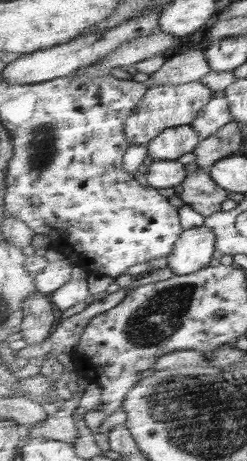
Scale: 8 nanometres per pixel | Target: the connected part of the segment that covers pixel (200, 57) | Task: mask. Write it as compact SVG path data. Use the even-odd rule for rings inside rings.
M187 48L171 54L165 65L152 74L147 82L152 87L201 81L211 70L205 50Z

